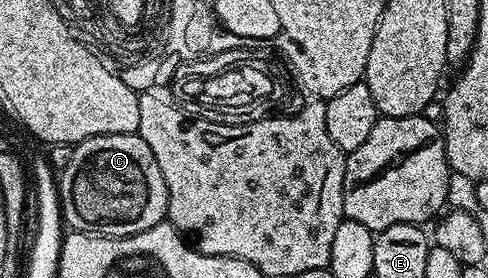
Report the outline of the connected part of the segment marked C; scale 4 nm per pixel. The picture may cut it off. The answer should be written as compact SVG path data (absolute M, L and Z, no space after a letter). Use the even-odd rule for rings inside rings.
M100 134L94 138L84 138L73 146L71 164L60 171L59 189L61 216L70 231L83 234L102 234L108 238L131 236L143 232L155 224L166 221L169 208L169 193L159 172L159 164L141 139L140 134Z

